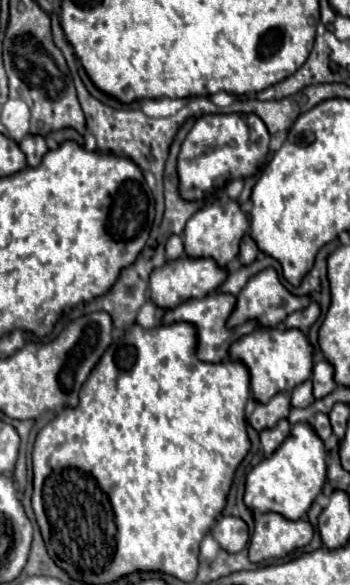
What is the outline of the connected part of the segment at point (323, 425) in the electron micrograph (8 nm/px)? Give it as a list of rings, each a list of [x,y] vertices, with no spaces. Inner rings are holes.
[[[316,413],[314,421],[312,421],[312,427],[316,429],[316,433],[320,435],[322,441],[326,441],[332,435],[332,427],[330,427],[330,421],[328,421],[326,413]]]

